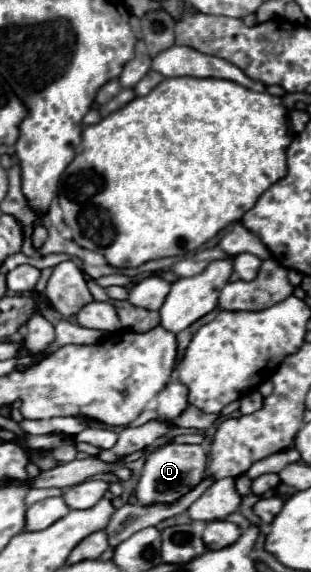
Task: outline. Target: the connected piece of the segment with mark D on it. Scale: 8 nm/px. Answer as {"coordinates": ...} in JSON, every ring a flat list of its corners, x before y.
{"coordinates":[[167,443,147,455,139,483,135,487,137,501,141,505,155,505,155,503,171,505,201,483,201,479,205,477,205,469,207,469,207,453,201,445]]}

